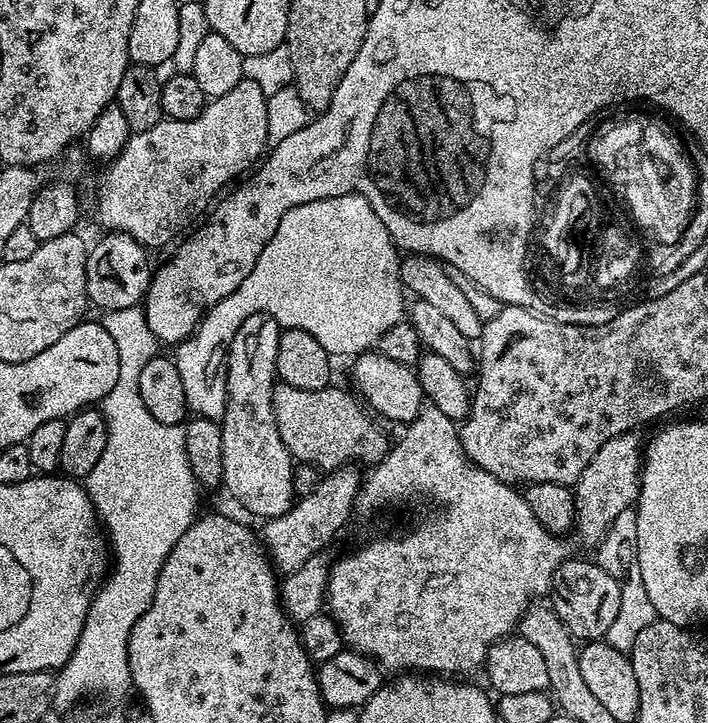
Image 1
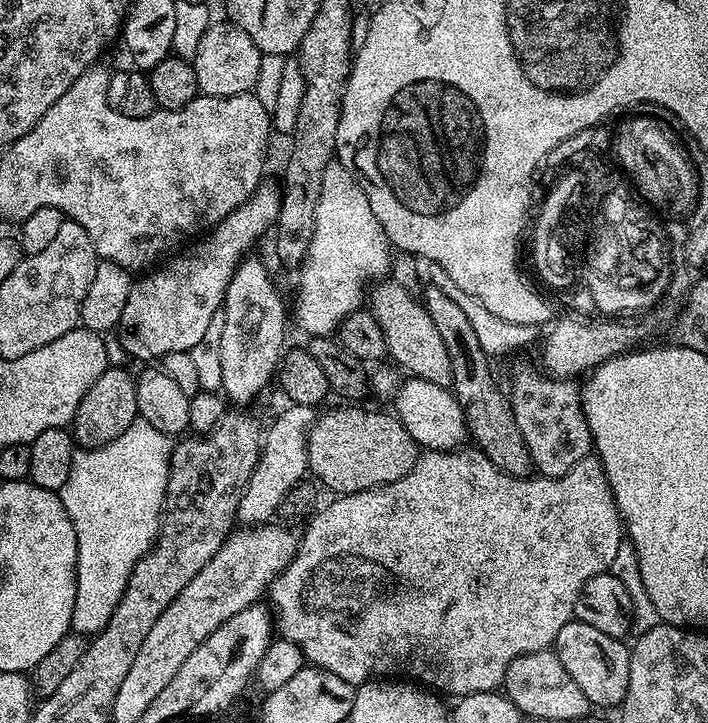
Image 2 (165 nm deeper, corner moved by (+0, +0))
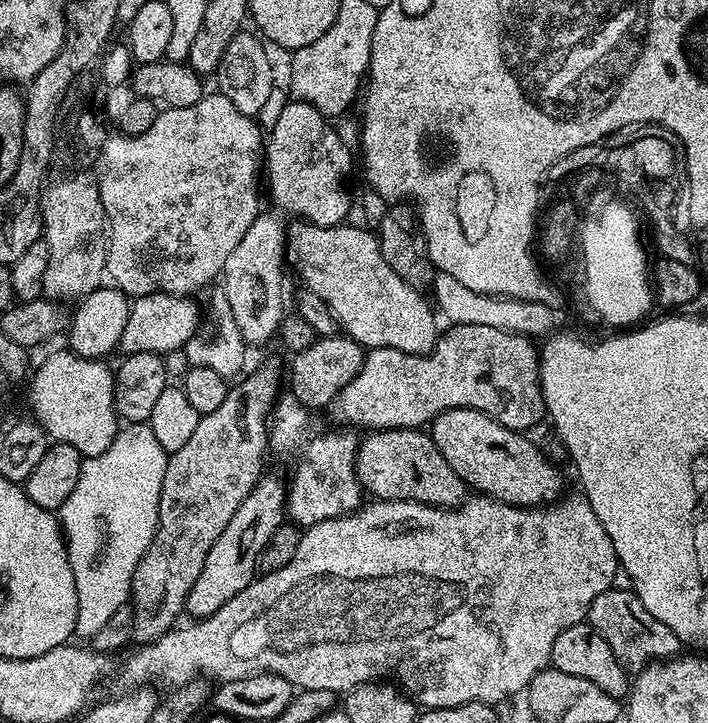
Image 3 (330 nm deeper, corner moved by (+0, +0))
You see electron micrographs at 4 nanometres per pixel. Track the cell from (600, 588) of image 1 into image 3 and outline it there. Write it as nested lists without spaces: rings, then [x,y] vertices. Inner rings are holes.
[[[611,588],[596,595],[588,611],[587,623],[605,638],[619,664],[630,674],[640,672],[651,663],[663,662],[677,655],[678,641],[670,626],[658,622],[632,591]]]

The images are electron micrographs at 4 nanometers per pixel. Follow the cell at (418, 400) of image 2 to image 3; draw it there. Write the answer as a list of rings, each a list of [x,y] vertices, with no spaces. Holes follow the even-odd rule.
[[[451,408],[438,414],[431,421],[430,435],[442,458],[450,462],[450,470],[477,493],[516,508],[534,508],[559,501],[565,491],[559,470],[540,453],[538,445],[531,444],[525,433],[512,432],[478,410]]]

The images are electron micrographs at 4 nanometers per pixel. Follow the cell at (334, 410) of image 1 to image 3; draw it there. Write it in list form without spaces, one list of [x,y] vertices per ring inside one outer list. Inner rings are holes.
[[[386,428],[365,435],[356,454],[356,473],[360,487],[376,500],[413,500],[436,508],[459,508],[466,499],[464,480],[450,470],[450,462],[442,458],[431,435],[420,428]]]

